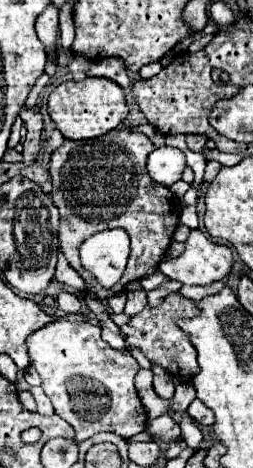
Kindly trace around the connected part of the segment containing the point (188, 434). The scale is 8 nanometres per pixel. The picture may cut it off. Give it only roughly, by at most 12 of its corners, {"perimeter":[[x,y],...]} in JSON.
{"perimeter":[[174,414],[182,428],[182,440],[186,446],[198,450],[202,432],[190,416]]}

